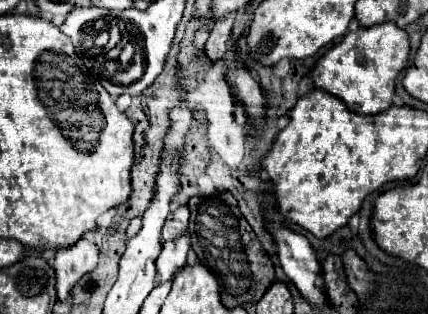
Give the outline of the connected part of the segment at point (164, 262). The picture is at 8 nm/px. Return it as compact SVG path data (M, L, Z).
M179 236L175 240L163 242L163 250L157 258L157 272L161 276L161 282L171 280L173 274L185 266L189 248L191 248L189 236Z

